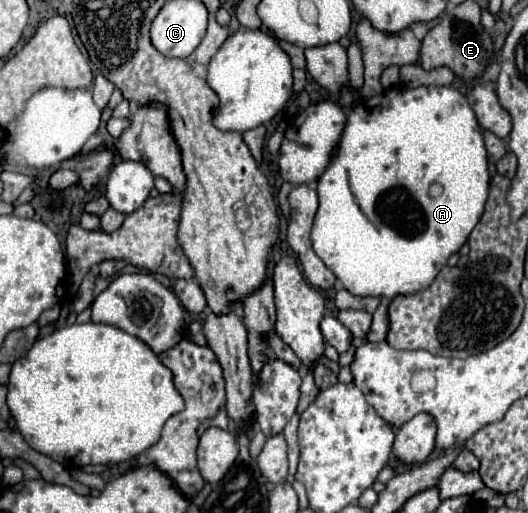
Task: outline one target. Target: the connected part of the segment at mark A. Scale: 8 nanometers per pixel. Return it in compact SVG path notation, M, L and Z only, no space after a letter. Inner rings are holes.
M449 86L391 88L355 106L347 114L339 148L333 152L331 161L317 186L319 210L315 214L311 242L315 254L331 272L335 272L335 278L351 294L361 298L375 296L393 300L395 296L417 294L429 288L449 256L459 252L467 242L485 210L491 176L487 170L483 134L467 98ZM393 188L401 188L401 208L397 208L397 222L385 222L377 214L377 204L381 196ZM403 190L407 190L415 206L403 206ZM359 202L369 202L369 210L363 212L363 208L357 206Z

